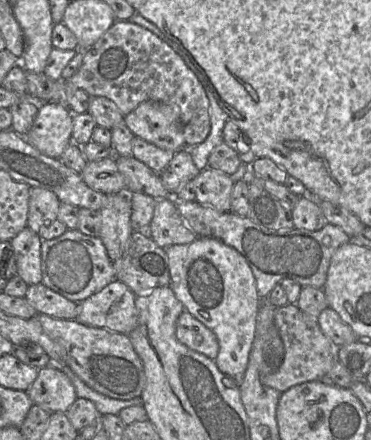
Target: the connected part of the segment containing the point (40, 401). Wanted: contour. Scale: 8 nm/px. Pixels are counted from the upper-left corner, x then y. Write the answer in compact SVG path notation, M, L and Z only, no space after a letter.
M53 364L38 370L37 378L26 392L33 404L52 413L66 413L78 398L69 377Z

